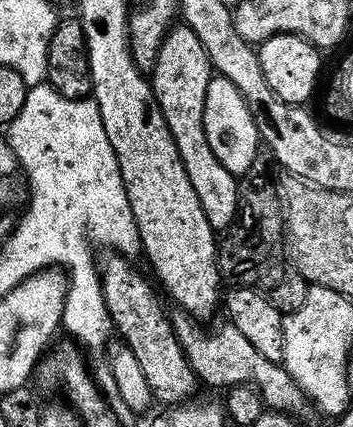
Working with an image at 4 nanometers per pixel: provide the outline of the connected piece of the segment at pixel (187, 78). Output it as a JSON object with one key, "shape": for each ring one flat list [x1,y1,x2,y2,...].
{"shape":[[185,25,171,27,160,45,160,53,156,53,156,65,154,70,149,72,148,78,156,101,160,105,160,113,164,113,168,133,172,133,172,141,176,141,176,153,180,153,180,161,184,161,184,173,188,173,188,181,192,181,192,190,196,192,196,197,200,197,204,217,208,217,215,232,225,232,238,213,240,179,228,169,224,169,220,161,216,161,216,153,212,153,212,145,208,145,208,133,204,133,204,101,208,97,212,68,204,45,200,45,200,37,196,37,196,33,192,33,192,29]]}

